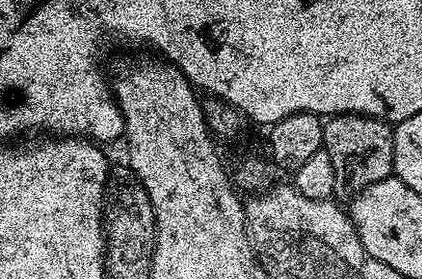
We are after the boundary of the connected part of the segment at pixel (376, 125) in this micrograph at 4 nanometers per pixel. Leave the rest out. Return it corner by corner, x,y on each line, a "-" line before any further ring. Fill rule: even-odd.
337,115
324,122
323,150
329,153
329,161
333,161
336,196
354,197
369,185
392,178
394,136
392,124
367,115

